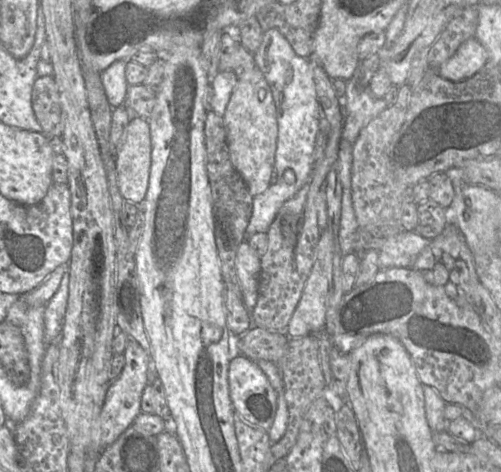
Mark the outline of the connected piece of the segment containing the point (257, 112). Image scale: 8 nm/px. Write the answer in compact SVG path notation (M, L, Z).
M243 45L238 50L238 67L234 73L237 83L223 115L226 125L228 149L233 166L243 178L254 197L271 185L275 171L278 139L276 105L269 84L257 66L254 55Z

